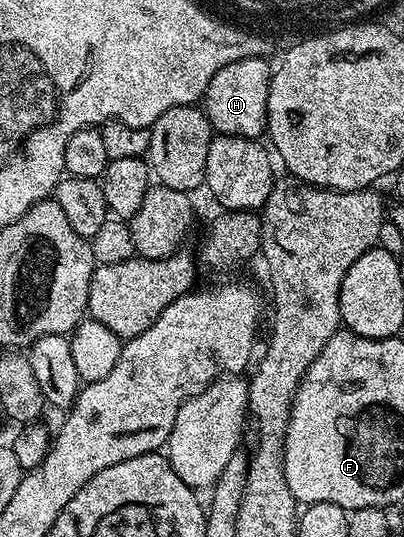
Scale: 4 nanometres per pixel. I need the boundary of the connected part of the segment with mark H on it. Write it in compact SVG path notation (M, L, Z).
M267 58L239 59L230 65L222 65L222 69L214 73L202 100L202 110L211 121L213 132L255 140L267 132L268 94L273 72L268 62Z

